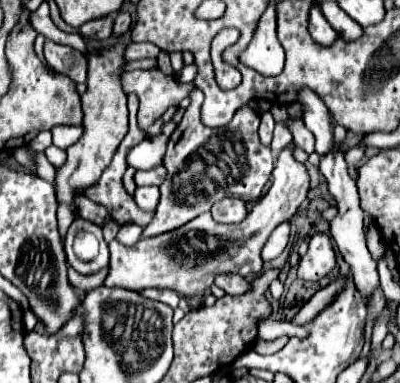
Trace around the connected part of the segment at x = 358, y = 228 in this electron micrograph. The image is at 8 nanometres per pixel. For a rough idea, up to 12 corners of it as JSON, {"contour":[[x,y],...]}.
{"contour":[[336,125],[336,155],[320,173],[338,201],[330,235],[364,297],[378,287],[364,237],[364,211],[344,161],[346,129]]}

